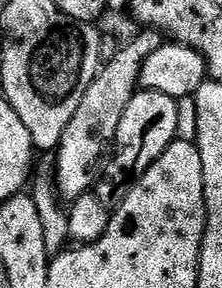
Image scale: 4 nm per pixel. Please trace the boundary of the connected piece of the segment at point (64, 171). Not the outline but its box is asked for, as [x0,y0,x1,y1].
[53,30,164,201]

